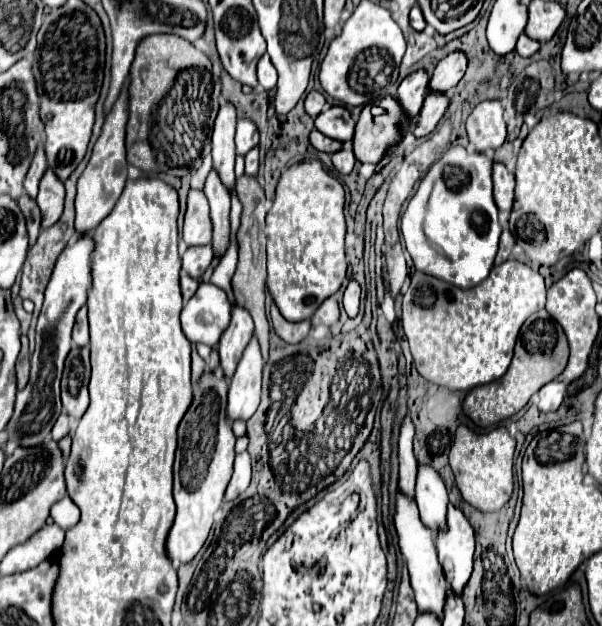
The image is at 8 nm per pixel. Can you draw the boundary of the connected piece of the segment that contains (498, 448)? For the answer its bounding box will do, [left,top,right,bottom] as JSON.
[450,426,516,512]

